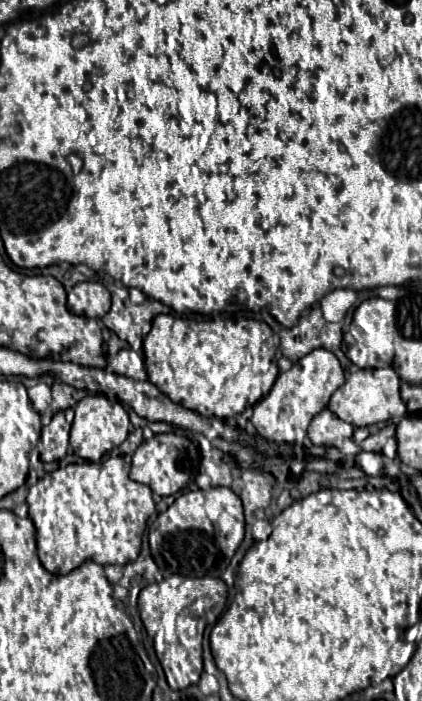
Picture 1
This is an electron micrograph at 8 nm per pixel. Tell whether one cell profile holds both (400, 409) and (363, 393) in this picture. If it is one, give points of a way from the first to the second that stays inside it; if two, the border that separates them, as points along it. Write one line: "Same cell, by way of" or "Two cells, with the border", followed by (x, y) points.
Same cell, by way of (383, 402)

